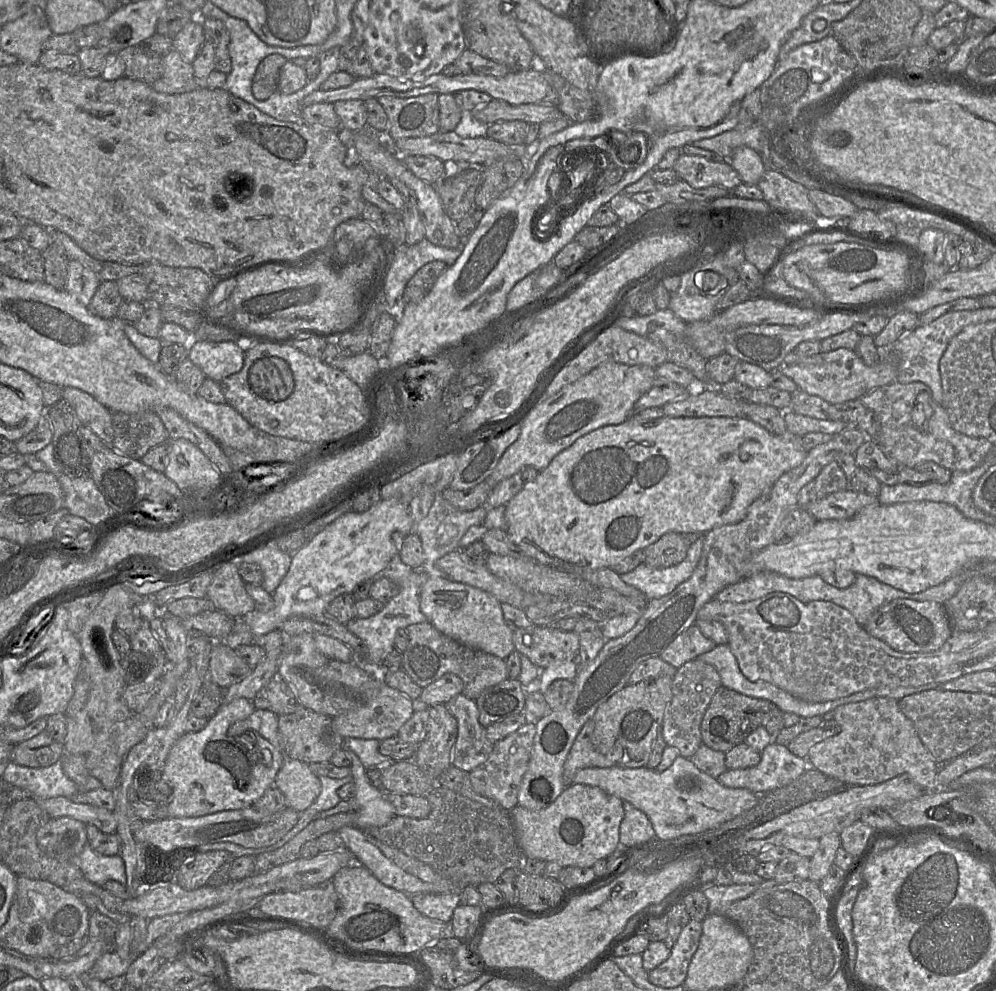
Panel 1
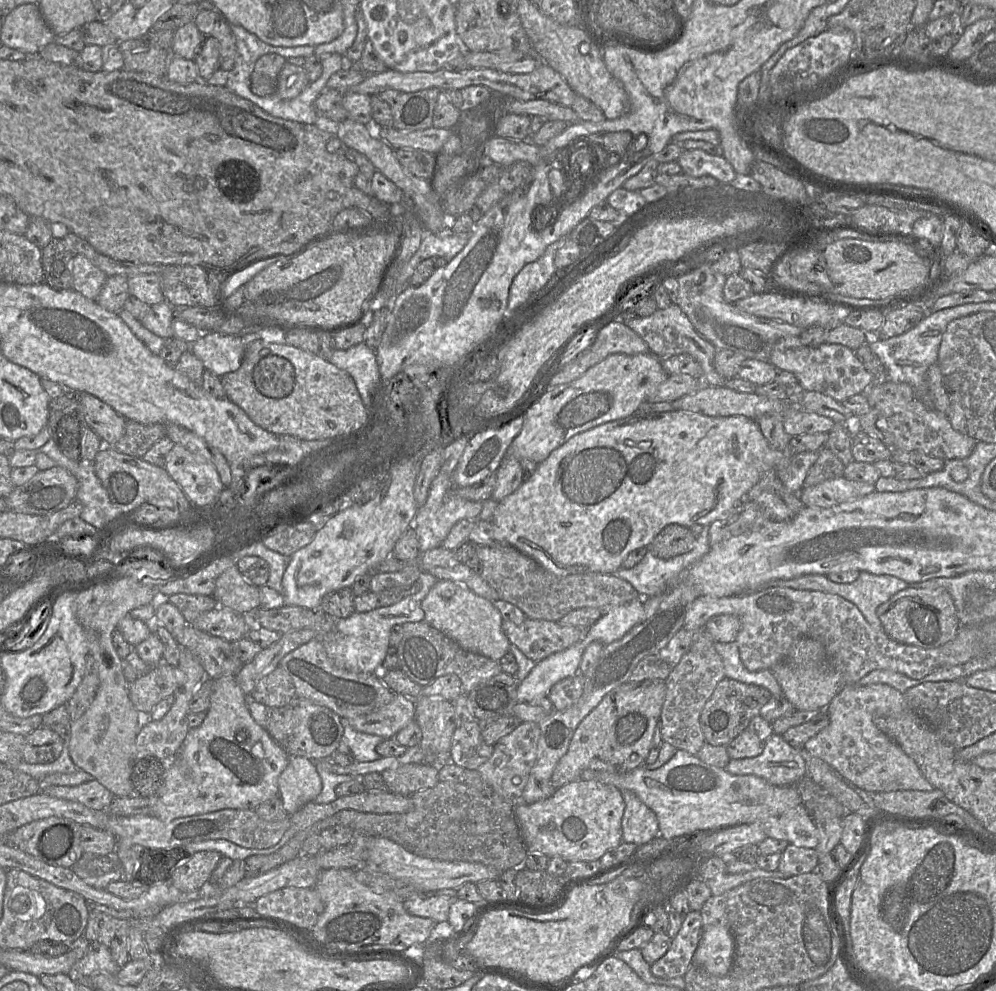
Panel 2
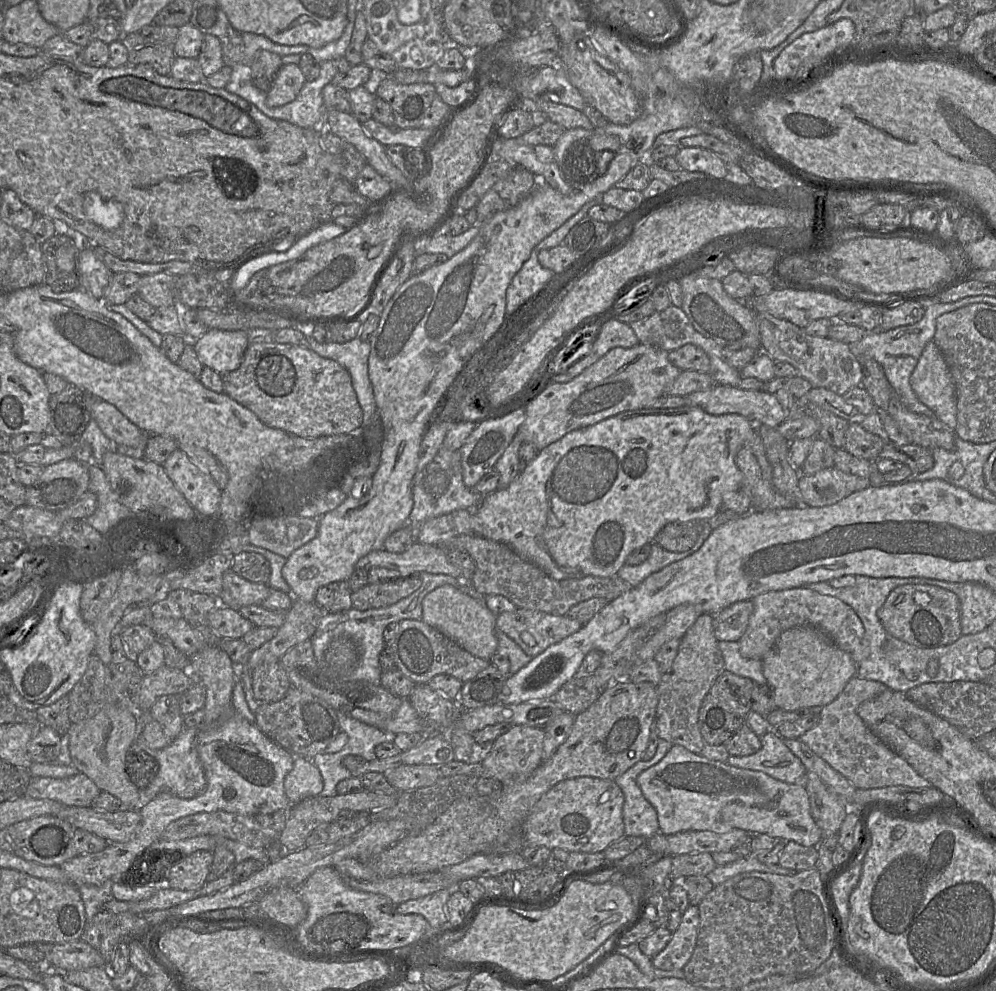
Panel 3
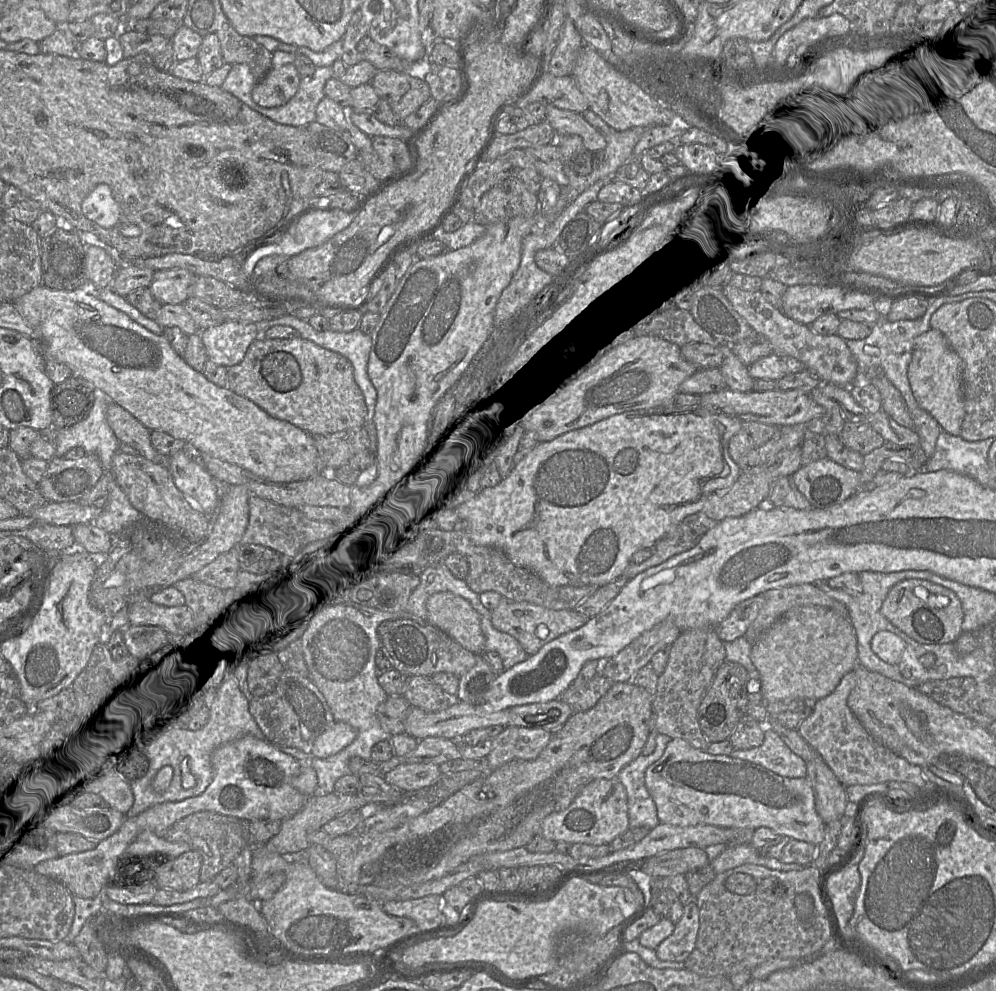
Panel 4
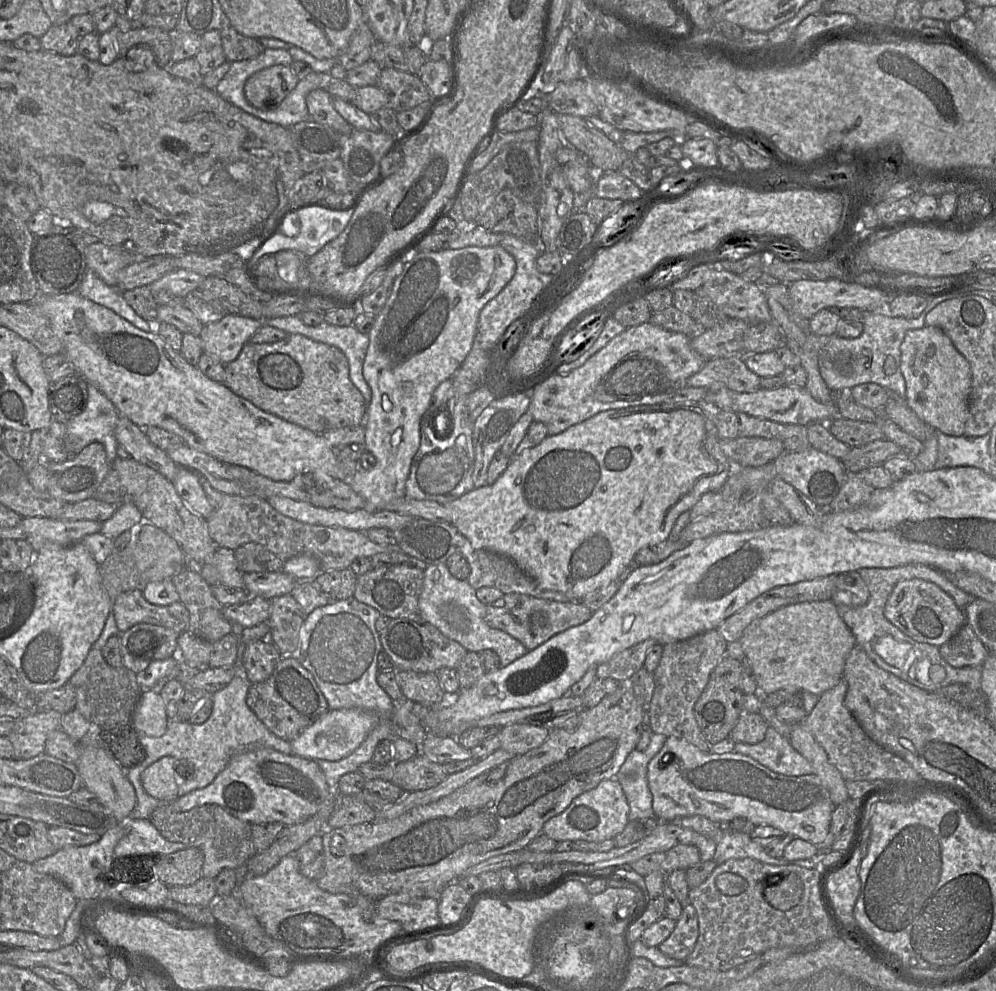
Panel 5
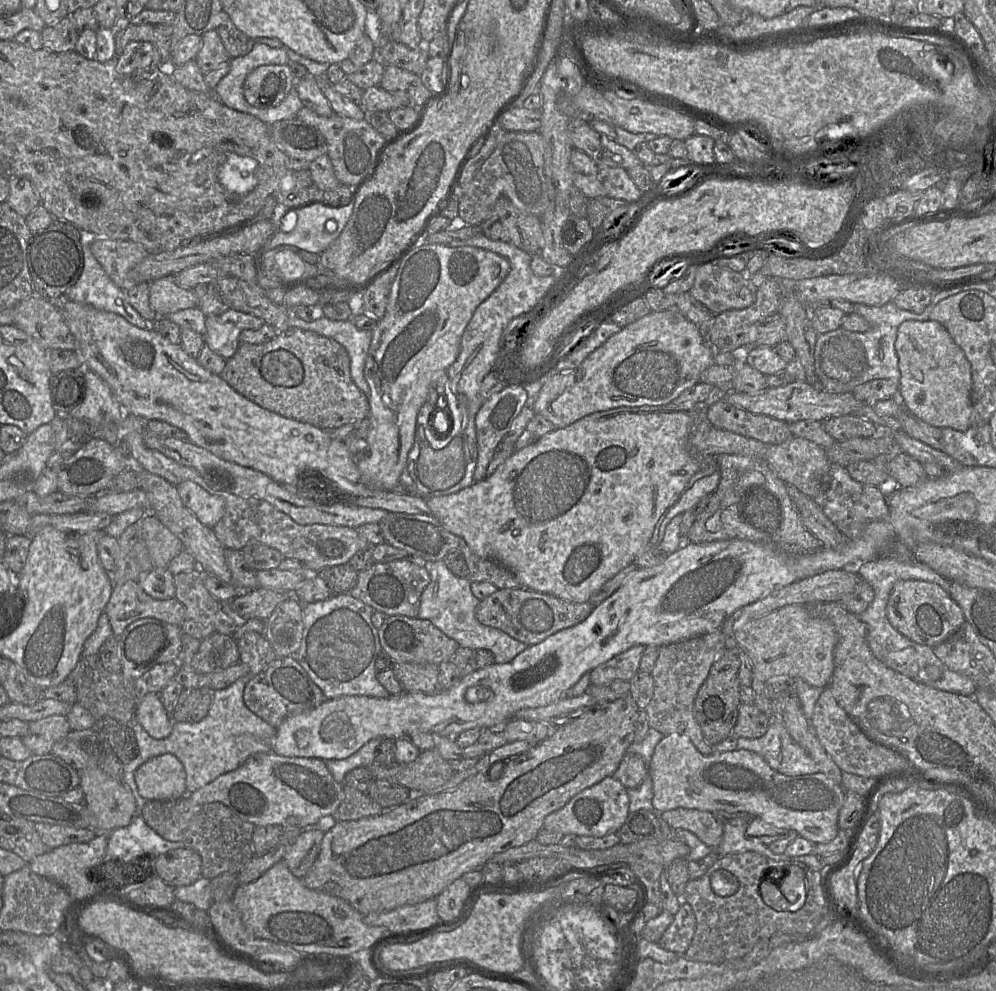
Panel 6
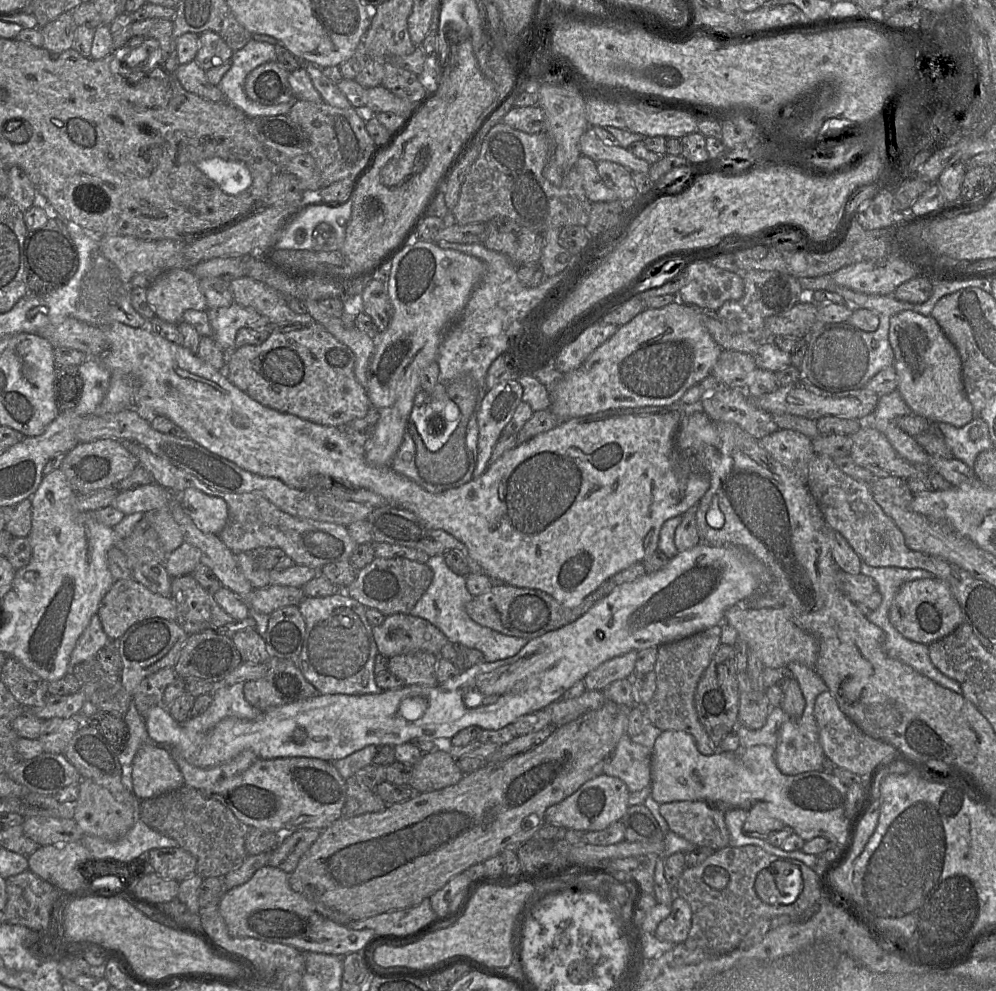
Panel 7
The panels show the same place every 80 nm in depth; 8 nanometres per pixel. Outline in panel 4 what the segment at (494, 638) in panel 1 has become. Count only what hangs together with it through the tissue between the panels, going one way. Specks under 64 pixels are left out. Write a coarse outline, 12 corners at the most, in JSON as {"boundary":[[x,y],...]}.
{"boundary":[[452,592],[426,601],[426,622],[484,654],[481,617]]}

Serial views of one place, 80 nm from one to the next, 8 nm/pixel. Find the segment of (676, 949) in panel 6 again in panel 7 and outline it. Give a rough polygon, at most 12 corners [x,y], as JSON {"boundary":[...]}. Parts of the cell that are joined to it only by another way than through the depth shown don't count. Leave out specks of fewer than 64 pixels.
{"boundary":[[675,895],[655,936],[684,943],[692,924],[688,902]]}

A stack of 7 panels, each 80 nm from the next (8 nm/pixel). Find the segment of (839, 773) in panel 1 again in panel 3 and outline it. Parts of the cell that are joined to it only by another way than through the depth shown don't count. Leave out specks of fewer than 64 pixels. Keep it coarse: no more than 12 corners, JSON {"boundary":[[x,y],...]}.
{"boundary":[[853,676],[799,739],[856,789],[933,787],[858,715]]}

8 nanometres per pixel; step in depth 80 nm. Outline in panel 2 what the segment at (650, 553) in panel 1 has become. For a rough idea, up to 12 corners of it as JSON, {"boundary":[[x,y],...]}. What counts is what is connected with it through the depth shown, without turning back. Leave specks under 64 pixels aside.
{"boundary":[[669,524],[647,549],[670,559],[690,551],[689,528]]}

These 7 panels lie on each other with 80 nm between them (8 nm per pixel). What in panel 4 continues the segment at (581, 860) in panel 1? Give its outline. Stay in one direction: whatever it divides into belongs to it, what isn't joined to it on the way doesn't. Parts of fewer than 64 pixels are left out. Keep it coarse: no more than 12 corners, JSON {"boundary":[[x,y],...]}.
{"boundary":[[617,777],[583,787],[542,821],[557,842],[609,844],[629,828]]}

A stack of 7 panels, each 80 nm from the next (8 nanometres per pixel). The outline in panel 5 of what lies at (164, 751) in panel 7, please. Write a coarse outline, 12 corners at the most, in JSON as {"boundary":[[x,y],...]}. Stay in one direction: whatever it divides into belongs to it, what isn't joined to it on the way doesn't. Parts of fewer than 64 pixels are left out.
{"boundary":[[164,756],[141,773],[144,790],[163,802],[178,797],[177,767]]}

